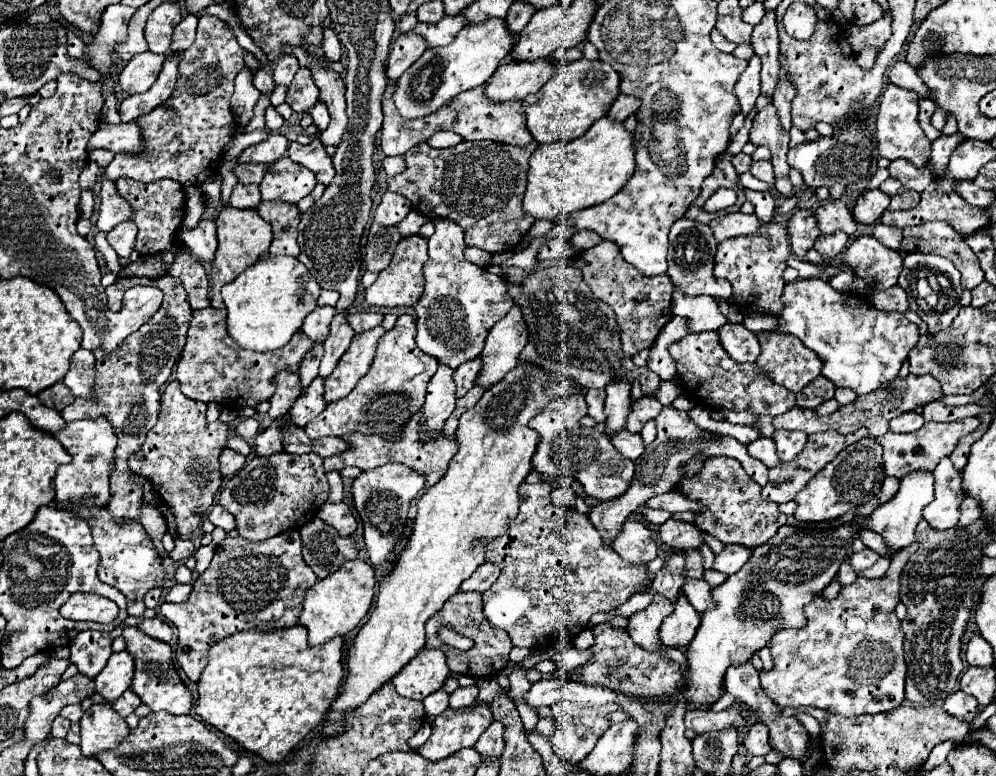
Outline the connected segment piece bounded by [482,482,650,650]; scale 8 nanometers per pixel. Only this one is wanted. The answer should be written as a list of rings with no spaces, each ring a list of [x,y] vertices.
[[[548,482],[520,486],[520,512],[510,524],[506,536],[486,542],[486,562],[500,566],[500,576],[488,592],[482,594],[484,616],[494,628],[508,632],[514,646],[520,648],[554,648],[562,638],[572,642],[590,622],[594,614],[612,612],[624,604],[632,594],[640,592],[650,582],[646,564],[632,564],[622,560],[608,548],[590,518],[574,508],[560,508],[550,500],[552,488]]]

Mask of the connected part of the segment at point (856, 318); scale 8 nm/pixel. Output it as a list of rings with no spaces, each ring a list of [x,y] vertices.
[[[820,278],[796,280],[786,284],[782,292],[782,310],[772,314],[776,318],[774,330],[768,334],[794,334],[806,348],[822,360],[822,376],[836,388],[850,388],[856,394],[874,392],[890,384],[908,352],[918,342],[918,326],[908,322],[902,312],[882,312],[864,298],[848,292],[838,292],[830,282]]]

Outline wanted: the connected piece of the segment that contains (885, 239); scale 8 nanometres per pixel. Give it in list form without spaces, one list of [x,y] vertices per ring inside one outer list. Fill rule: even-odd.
[[[878,222],[878,224],[872,226],[872,236],[878,238],[882,244],[890,246],[892,250],[898,250],[898,246],[900,246],[900,238],[902,238],[902,230]]]

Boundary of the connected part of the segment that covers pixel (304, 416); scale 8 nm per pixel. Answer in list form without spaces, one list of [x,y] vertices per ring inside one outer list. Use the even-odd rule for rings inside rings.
[[[316,378],[312,382],[312,386],[308,386],[308,392],[304,392],[302,396],[298,396],[298,400],[294,402],[294,406],[290,410],[290,418],[292,418],[292,422],[296,426],[304,428],[324,408],[326,408],[326,400],[324,400],[324,380],[322,378]]]

